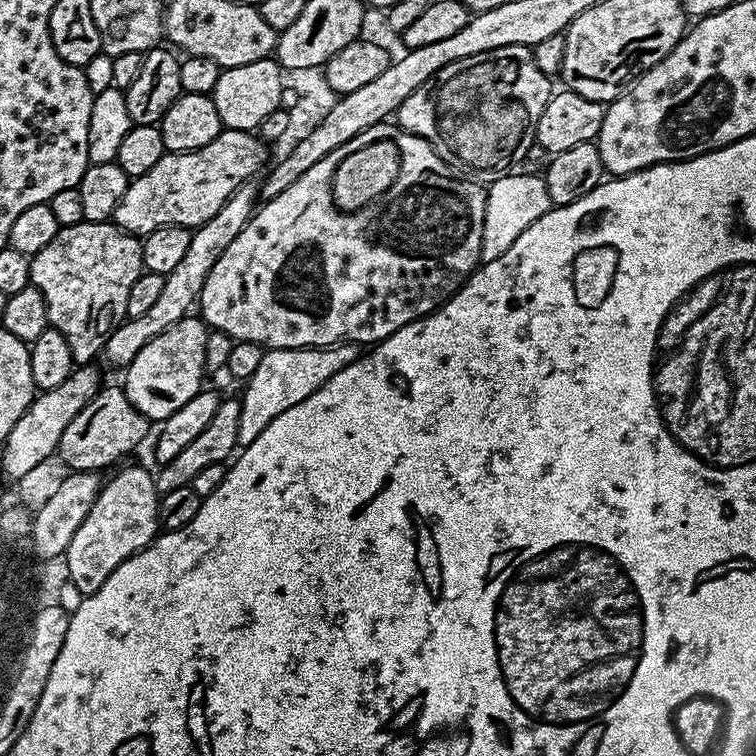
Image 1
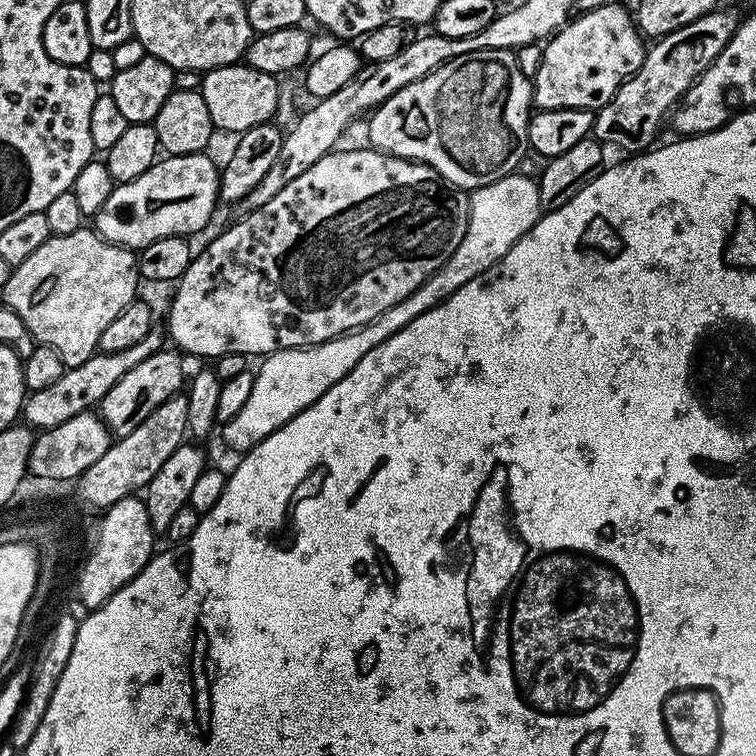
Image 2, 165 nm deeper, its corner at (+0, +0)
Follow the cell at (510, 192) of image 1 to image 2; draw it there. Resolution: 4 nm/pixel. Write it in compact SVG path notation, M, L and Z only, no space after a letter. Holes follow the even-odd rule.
M517 174L502 178L498 182L490 182L486 186L475 189L468 201L468 229L466 238L450 254L448 261L432 275L426 283L418 286L410 298L402 298L398 306L390 306L374 322L370 322L364 328L355 328L353 332L344 332L333 340L327 340L321 344L315 344L309 348L287 348L277 352L269 352L267 356L259 361L260 369L255 369L252 385L250 386L250 398L242 405L242 410L234 414L232 420L223 421L220 436L228 448L233 448L236 454L248 452L262 438L274 434L290 418L294 418L306 406L313 404L334 382L346 378L374 346L382 346L386 338L398 334L402 326L410 326L418 314L426 314L436 304L442 303L454 290L466 286L478 274L482 274L494 262L501 260L518 242L518 238L526 235L542 215L540 206L540 186L535 179Z

